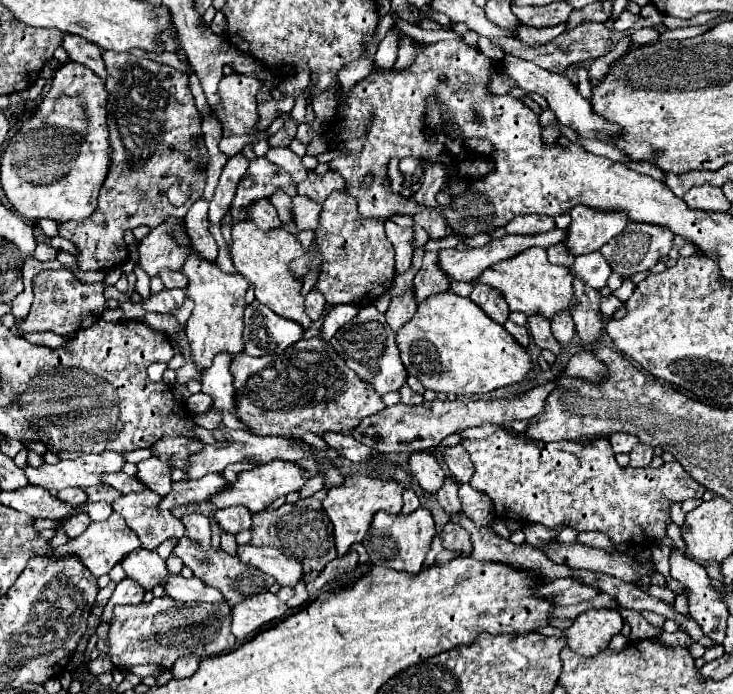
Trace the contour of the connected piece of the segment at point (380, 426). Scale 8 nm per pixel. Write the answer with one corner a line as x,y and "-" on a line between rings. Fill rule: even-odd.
550,381
546,385
534,387
526,395
512,399
512,401
484,401
484,399
456,399
456,401
424,401
422,405
394,405
382,409
382,413
376,413
374,417
362,419
354,427
354,439
368,445
370,449
378,453
414,453
414,451
428,451
438,447
448,435
458,433
468,427
476,427
482,423
502,423
508,425
512,419
530,419
544,409
544,399
550,395
556,381

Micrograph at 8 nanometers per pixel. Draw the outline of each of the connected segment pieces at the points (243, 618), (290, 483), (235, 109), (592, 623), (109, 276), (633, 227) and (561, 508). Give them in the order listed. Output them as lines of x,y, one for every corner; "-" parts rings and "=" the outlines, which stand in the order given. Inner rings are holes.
260,593
244,599
232,609
232,633
238,641
254,637
266,623
284,617
288,613
286,603
278,601
274,593
=
274,459
266,465
260,465
260,467
252,467
250,471
244,471
238,475
238,479
234,483
228,483
220,493
216,493
214,497
210,497
208,501
216,507
216,509
224,509
224,507
232,507
232,505
244,505
246,509
250,509
252,513
256,511
262,511
262,509
268,509
278,497
284,497
292,491
298,491
302,489
302,485
306,483
308,479
304,477
302,469
290,461
280,461
280,459
=
234,73
222,77
218,87
220,103
216,109
216,117
222,123
222,131
226,137
250,133
250,129
254,129
254,125
258,123
256,91
260,87
262,83
248,75
=
588,609
564,631
568,647
578,655
598,655
608,647
612,637
620,633
622,623
624,621
616,609
=
58,269
58,271
40,271
34,277
34,303
28,313
28,317
22,323
24,331
52,331
56,335
66,335
66,333
76,333
78,329
86,327
92,323
96,317
100,317
106,311
106,297
104,289
108,285
114,285
122,275
122,269
110,269
104,277
102,283
94,285
82,285
68,269
=
632,221
618,237
610,239
600,251
608,259
612,271
616,271
622,277
628,277
640,271
650,271
662,255
668,255
668,251
672,249
672,239
674,239
674,233
668,227
=
496,431
486,439
466,439
462,447
470,453
474,475
470,485
486,493
494,503
498,519
540,523
548,529
572,527
576,531
600,531
612,543
654,543
666,537
670,505
698,497
704,491
678,461
658,469
622,469
608,441
592,443
542,443
528,437
512,437

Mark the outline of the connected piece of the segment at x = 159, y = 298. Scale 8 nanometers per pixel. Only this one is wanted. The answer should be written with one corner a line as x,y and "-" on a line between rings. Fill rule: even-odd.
174,289
174,291
160,291
156,295
150,295
146,301
142,301
146,311
158,311
158,313
170,313
172,309
178,309
184,303
184,291

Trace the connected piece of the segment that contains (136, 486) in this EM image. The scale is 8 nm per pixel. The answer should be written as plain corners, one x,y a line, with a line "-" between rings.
122,471
104,475
104,477
102,477
102,483
114,487
116,491
120,491
120,493
124,493
124,495
126,495
126,493
134,493
134,491
144,491
144,489
146,489
140,481
136,481
136,477
130,477
130,475
122,473

